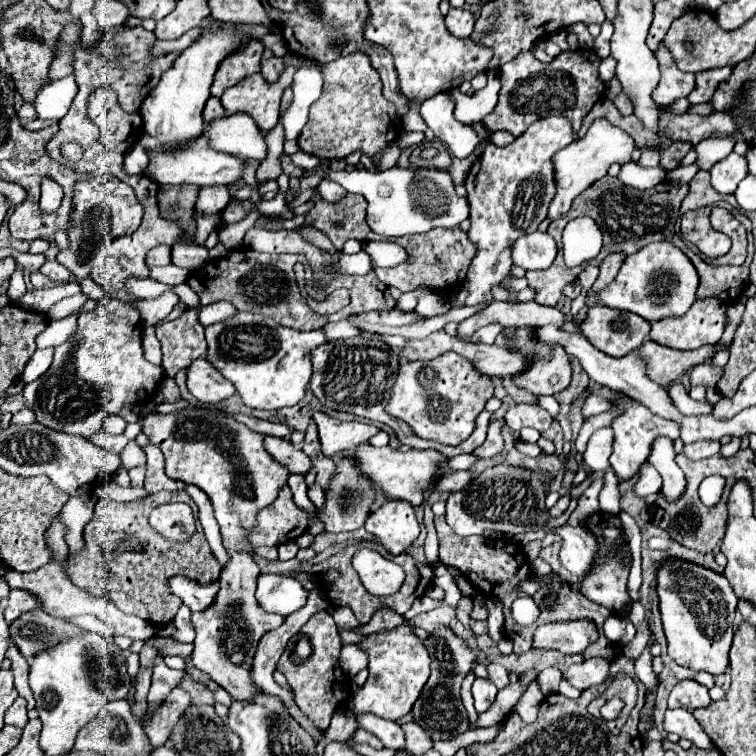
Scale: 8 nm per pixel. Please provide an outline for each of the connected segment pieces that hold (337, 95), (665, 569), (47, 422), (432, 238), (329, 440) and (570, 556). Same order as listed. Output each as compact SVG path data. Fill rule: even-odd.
M350 53L332 63L312 63L324 73L324 91L310 107L308 123L298 137L302 151L316 155L318 159L342 159L352 151L362 149L368 157L376 157L382 147L400 137L402 121L398 119L394 105L384 99L380 75L372 69L372 63L364 53Z
M668 557L656 571L662 627L668 639L668 655L682 667L706 671L710 675L724 673L728 667L728 651L734 633L734 611L738 597L728 579L678 557ZM700 607L700 609L698 609Z
M100 299L94 311L80 313L76 335L56 347L50 369L24 387L24 399L40 425L92 437L102 431L108 415L120 415L154 379L162 381L164 369L144 359L138 311L118 299Z
M436 227L428 233L396 237L392 241L402 245L408 251L410 261L406 261L404 265L398 265L396 269L384 269L384 275L378 275L378 279L386 285L400 287L402 291L410 291L420 285L428 285L432 291L440 291L440 283L462 283L468 271L468 265L476 253L476 247L470 243L466 233L462 233L460 229Z
M322 411L314 413L314 421L318 425L322 451L328 457L334 457L340 451L350 451L356 445L366 443L372 435L380 431L376 425L368 425L360 421L338 421Z
M562 525L556 529L562 535L560 563L578 579L584 579L584 573L596 565L596 537L588 529Z

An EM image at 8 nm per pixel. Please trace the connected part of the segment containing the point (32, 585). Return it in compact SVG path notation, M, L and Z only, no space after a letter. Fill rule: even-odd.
M62 519L58 521L52 521L52 525L46 529L46 545L52 553L52 561L48 565L44 565L42 569L38 571L30 571L30 573L18 573L18 571L8 571L4 575L4 579L8 579L8 585L14 589L26 589L30 593L34 593L40 603L42 603L42 609L50 615L56 615L60 619L70 619L74 615L84 615L84 613L94 613L94 615L102 615L102 609L104 609L104 603L106 599L104 597L94 597L82 589L78 589L68 573L66 573L66 557L68 557L68 543L66 543L66 525L62 523Z

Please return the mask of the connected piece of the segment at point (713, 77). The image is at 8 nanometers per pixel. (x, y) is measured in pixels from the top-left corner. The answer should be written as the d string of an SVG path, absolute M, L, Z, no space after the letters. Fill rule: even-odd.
M720 67L720 69L708 69L696 73L696 87L688 95L690 103L708 103L716 85L720 81L726 81L732 73L732 67Z

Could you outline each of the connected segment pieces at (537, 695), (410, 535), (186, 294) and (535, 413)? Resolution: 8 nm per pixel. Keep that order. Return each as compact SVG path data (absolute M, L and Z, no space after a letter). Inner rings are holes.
M532 681L528 689L524 691L524 695L520 697L520 701L516 703L514 711L522 717L524 723L534 723L538 717L540 705L542 705L542 691L540 691L538 681Z
M388 501L368 515L364 523L378 543L382 543L392 555L406 551L420 535L420 523L416 519L416 509L408 501Z
M186 283L174 286L173 291L179 296L180 301L188 307L200 307L197 294Z
M514 405L506 411L506 425L518 433L522 427L534 427L540 433L552 425L552 415L538 405Z

